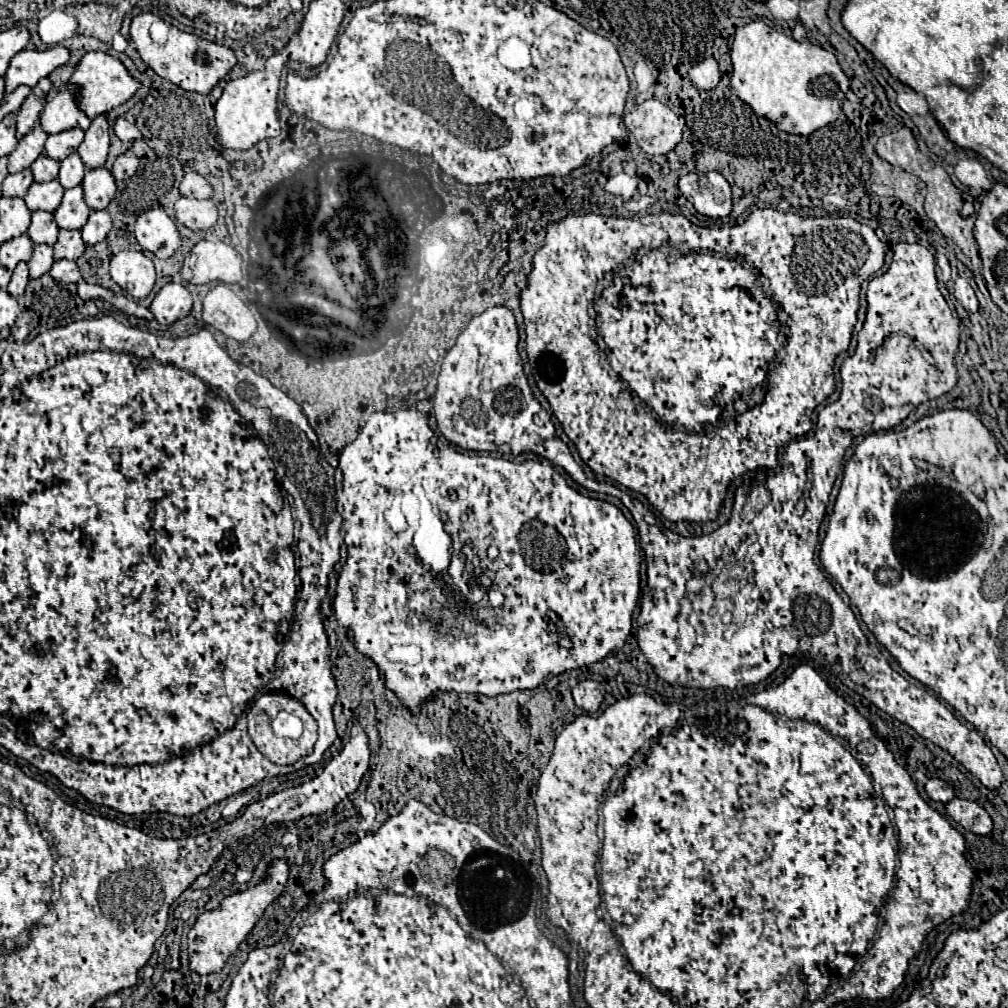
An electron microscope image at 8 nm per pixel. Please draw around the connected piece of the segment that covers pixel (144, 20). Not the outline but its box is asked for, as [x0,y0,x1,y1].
[130,12,236,94]

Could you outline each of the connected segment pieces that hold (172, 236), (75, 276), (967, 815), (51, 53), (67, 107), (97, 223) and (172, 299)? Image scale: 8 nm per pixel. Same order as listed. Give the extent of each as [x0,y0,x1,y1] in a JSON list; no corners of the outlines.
[[134,208,182,258],[50,260,82,284],[946,798,992,836],[6,46,70,92],[40,84,92,134],[82,210,112,244],[150,282,192,324]]

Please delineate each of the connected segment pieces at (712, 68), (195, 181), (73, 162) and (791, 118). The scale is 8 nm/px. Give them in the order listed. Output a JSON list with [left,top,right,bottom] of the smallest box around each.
[[688,58,720,90],[180,170,214,200],[58,154,86,188],[730,20,844,134]]

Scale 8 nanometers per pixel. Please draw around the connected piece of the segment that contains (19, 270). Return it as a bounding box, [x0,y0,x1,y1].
[6,262,30,296]

